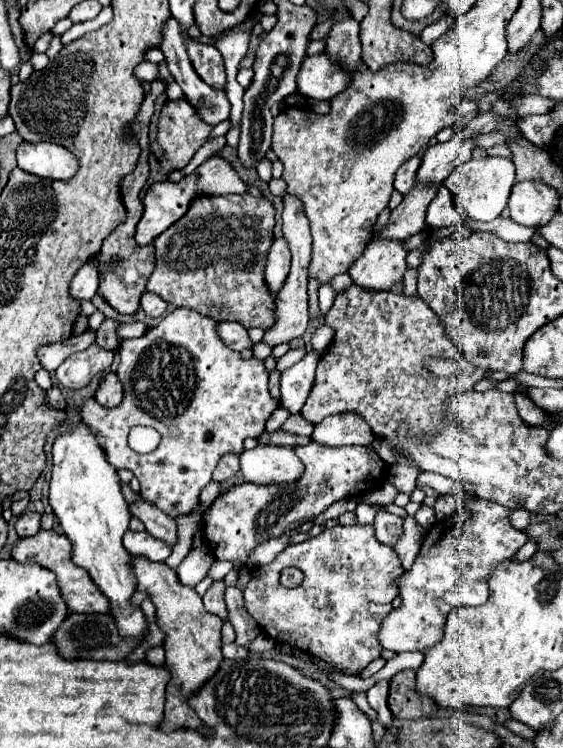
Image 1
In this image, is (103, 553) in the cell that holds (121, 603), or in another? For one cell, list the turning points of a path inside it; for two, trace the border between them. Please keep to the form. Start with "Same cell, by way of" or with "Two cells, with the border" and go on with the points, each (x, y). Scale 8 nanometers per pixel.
Same cell, by way of (112, 578)

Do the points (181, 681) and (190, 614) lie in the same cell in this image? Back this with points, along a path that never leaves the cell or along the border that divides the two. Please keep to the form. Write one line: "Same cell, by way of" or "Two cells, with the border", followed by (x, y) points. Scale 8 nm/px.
Same cell, by way of (183, 648)

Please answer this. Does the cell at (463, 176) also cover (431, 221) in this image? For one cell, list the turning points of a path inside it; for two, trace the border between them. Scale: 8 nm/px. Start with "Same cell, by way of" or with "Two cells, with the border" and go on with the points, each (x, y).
Two cells, with the border (443, 184), (454, 194), (455, 204), (458, 204), (458, 207), (462, 209), (465, 216)

